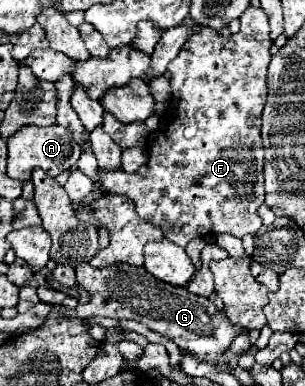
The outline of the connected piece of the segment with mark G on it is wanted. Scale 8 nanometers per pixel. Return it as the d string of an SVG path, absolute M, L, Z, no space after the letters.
M79 263L75 271L79 285L91 295L91 303L64 309L61 314L66 317L87 319L93 315L101 315L113 319L133 319L147 325L151 331L169 337L179 345L181 351L195 355L207 363L223 361L223 353L229 349L231 341L243 331L239 323L233 327L233 323L229 323L229 319L213 305L211 299L197 297L185 287L161 283L159 279L153 279L153 275L145 271L145 267L119 263L95 269L89 263Z

